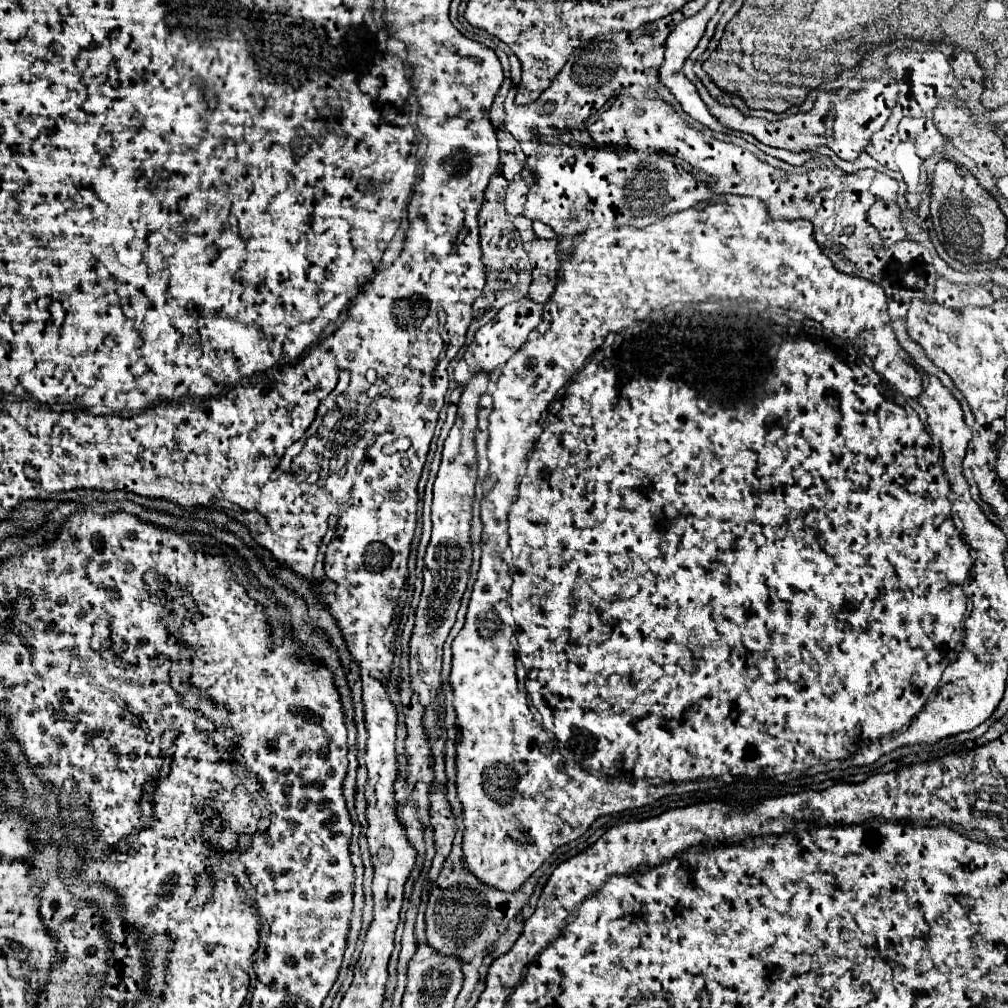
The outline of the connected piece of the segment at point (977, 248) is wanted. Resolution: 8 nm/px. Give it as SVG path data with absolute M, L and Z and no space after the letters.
M939 160L931 186L931 218L935 234L947 254L963 264L997 260L1007 242L1007 218L999 210L997 200L979 186L975 176L951 160Z

